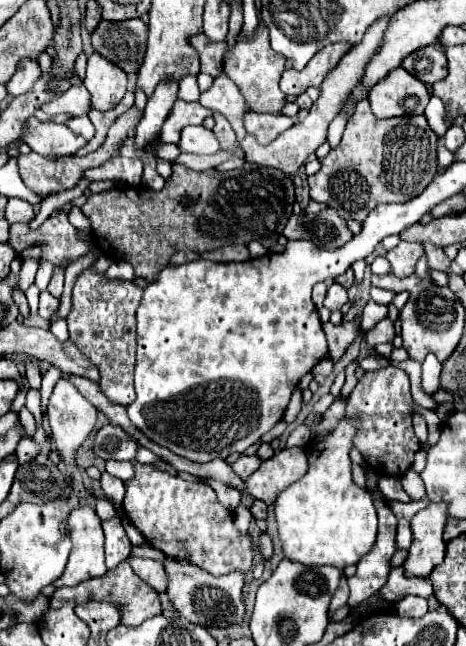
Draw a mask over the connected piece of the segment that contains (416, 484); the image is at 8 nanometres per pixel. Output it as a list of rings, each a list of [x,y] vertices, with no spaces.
[[[409,468],[409,470],[401,476],[401,484],[403,484],[405,492],[407,492],[413,500],[425,498],[425,492],[423,492],[423,480],[421,480],[419,472],[415,472],[413,468]]]

